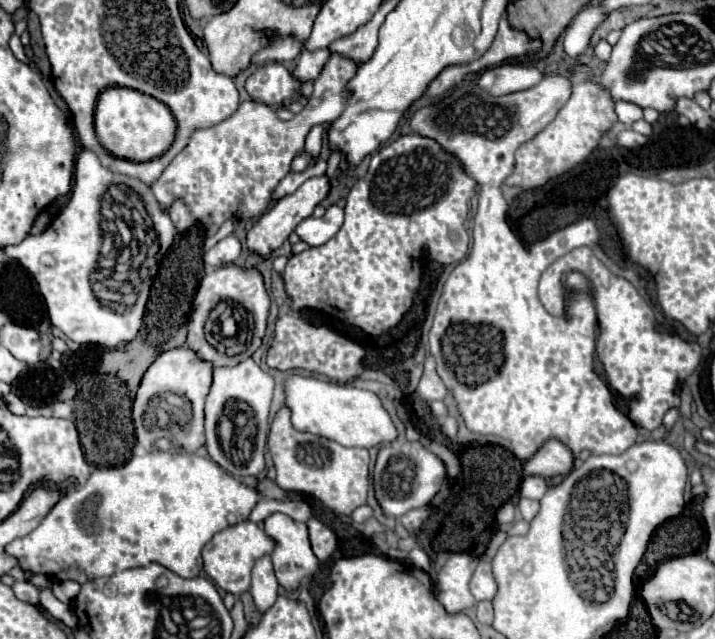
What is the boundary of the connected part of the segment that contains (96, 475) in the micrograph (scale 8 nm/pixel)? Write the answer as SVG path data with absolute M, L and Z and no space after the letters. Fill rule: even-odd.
M150 452L144 456L136 456L124 466L94 470L84 486L76 486L66 490L54 508L46 514L46 518L24 538L14 540L4 550L8 556L18 560L18 566L24 572L54 576L58 580L74 580L84 584L94 578L104 578L118 574L128 568L146 566L150 562L162 564L182 578L196 578L202 570L202 548L212 540L212 536L232 524L244 522L252 508L258 504L260 492L250 488L216 466L212 460L196 456L196 454L170 454L170 452ZM92 494L100 496L98 506L98 526L92 534L84 532L76 522L76 510L82 506L86 498Z

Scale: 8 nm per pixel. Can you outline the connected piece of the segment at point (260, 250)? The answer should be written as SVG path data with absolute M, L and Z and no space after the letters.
M316 176L316 178L308 178L294 194L280 198L280 200L278 200L270 210L266 210L266 212L256 220L256 224L248 230L248 236L246 236L246 246L248 246L248 250L250 250L252 254L256 254L258 258L268 260L270 254L272 254L276 248L280 248L280 246L288 240L288 236L296 230L296 226L298 226L302 220L306 220L306 218L312 216L314 208L328 196L328 192L330 192L330 180L328 180L326 176Z

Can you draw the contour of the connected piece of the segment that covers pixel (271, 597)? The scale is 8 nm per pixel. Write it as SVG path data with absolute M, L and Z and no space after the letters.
M262 556L252 570L252 586L250 594L260 612L266 612L278 598L278 582L272 570L270 556Z

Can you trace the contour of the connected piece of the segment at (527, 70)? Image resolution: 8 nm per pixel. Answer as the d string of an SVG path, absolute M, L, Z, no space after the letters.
M502 64L496 68L488 68L478 86L488 90L488 94L510 94L516 90L532 88L540 82L544 74L532 64Z

